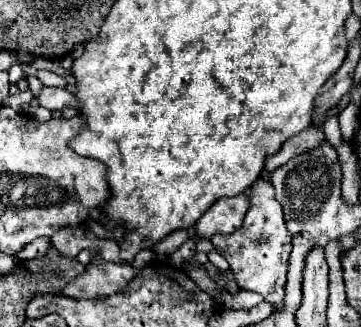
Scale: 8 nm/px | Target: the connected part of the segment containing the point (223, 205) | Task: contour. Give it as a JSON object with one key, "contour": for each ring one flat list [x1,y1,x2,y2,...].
{"contour":[[247,194,221,198,195,222,191,230,199,234,199,238,211,238,215,234,231,234,241,226,247,210,249,210]]}

